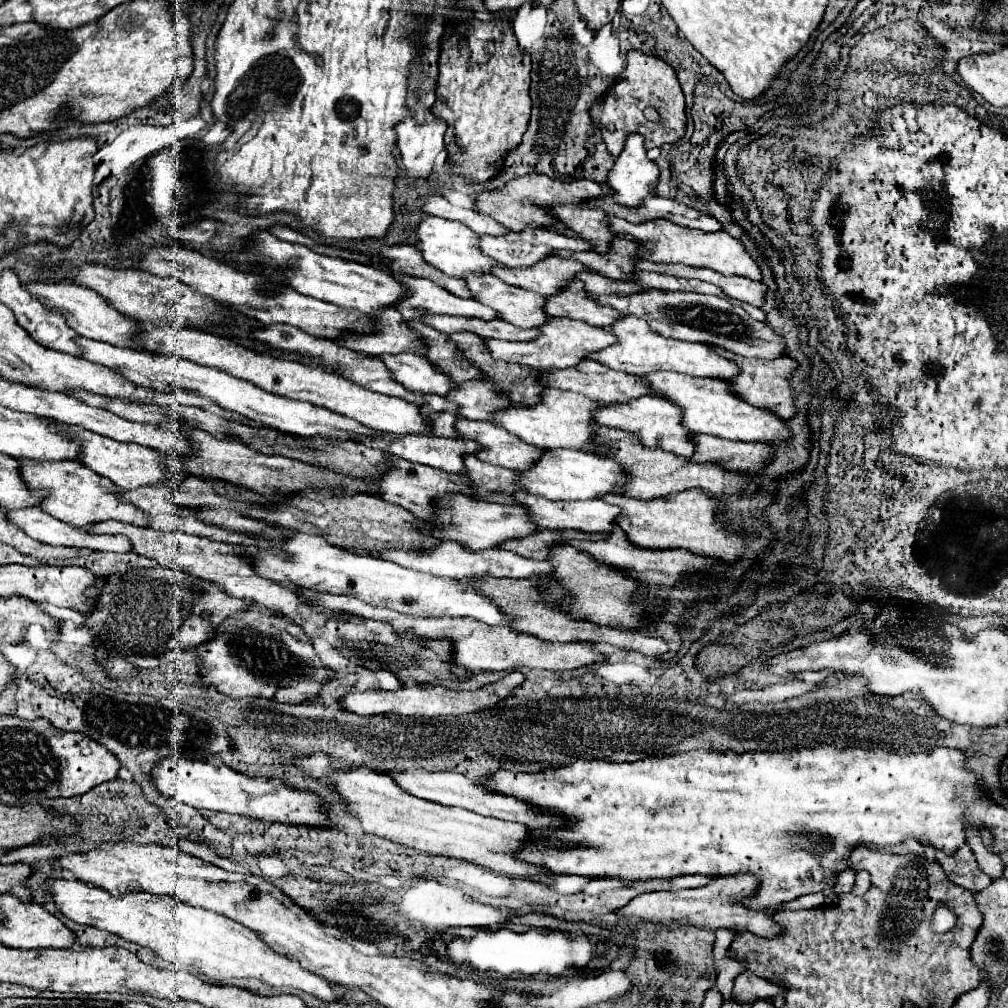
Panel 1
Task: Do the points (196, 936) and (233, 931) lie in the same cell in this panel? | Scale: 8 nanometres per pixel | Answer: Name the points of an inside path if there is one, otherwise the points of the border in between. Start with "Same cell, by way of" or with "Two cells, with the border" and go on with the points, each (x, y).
Same cell, by way of (215, 936)

